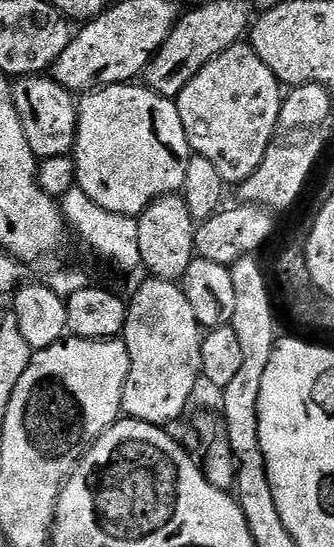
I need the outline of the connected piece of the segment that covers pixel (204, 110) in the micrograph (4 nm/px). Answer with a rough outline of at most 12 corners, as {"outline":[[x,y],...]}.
{"outline":[[251,43],[210,58],[174,99],[225,185],[258,170],[282,85]]}

